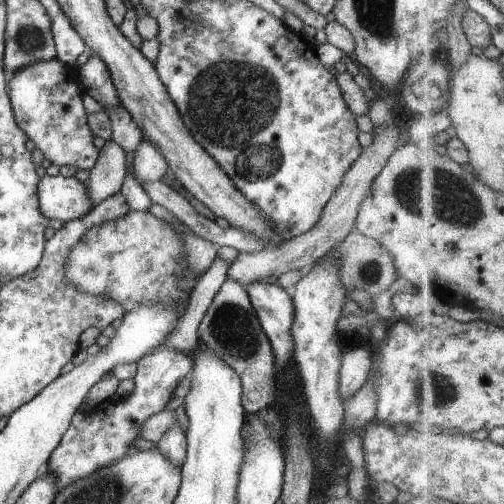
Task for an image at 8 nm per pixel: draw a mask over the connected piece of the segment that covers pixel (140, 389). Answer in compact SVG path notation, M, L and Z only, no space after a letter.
M164 349L141 357L136 365L136 373L132 378L134 385L129 395L87 412L73 413L70 426L61 435L43 467L54 477L57 494L74 480L79 480L98 468L109 466L129 454L129 446L133 440L137 440L142 422L165 409L167 403L174 398L175 387L191 370L192 358L179 351Z

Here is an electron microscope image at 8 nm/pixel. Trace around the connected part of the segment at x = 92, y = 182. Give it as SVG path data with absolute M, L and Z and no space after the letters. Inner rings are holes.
M111 139L106 140L85 181L92 203L97 204L119 191L125 172L125 151Z

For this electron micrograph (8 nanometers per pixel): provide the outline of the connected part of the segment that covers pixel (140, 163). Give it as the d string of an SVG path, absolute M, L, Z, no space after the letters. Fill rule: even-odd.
M141 140L134 150L132 161L135 180L159 181L163 173L169 170L163 155L148 140Z

